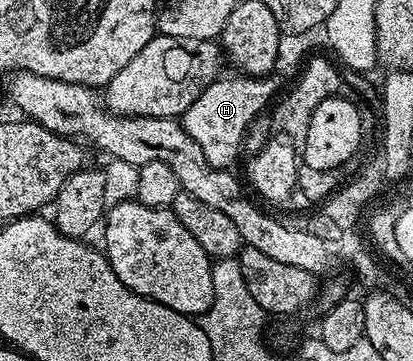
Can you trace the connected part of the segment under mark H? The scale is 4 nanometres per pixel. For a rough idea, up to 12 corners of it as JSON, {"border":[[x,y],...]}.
{"border":[[275,76],[213,81],[182,114],[215,169],[232,167]]}

